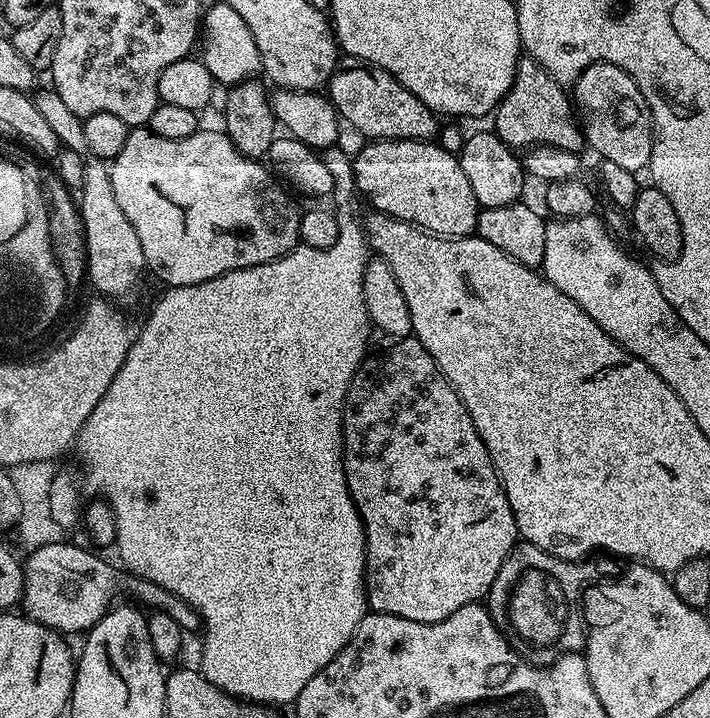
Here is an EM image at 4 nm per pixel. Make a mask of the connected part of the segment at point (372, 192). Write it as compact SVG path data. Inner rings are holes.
M374 140L365 145L352 160L352 173L357 193L363 199L365 196L375 211L406 220L433 236L455 238L475 233L478 205L474 190L470 190L470 181L466 179L466 174L462 174L462 166L453 153L441 148L439 143L427 140Z

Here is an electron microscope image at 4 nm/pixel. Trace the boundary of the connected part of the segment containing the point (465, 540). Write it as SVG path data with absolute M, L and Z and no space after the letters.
M400 338L389 344L392 345L385 352L377 356L369 355L357 367L348 387L344 399L344 473L354 506L364 523L364 594L367 607L374 612L410 618L410 622L433 624L450 618L454 610L462 610L462 606L483 601L487 597L488 591L494 586L494 578L498 578L498 570L502 570L502 562L506 562L518 543L518 533L514 510L510 510L510 502L500 485L496 467L470 418L467 406L440 373L440 367L434 358L430 358L426 346L422 346L420 340Z

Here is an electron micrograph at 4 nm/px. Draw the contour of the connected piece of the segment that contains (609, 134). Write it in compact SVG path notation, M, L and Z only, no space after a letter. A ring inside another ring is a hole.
M591 64L576 79L570 96L587 147L592 147L600 160L615 162L637 174L643 173L652 153L652 111L634 78L613 64Z

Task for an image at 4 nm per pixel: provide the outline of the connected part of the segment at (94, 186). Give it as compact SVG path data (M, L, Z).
M92 158L85 163L84 187L79 189L78 203L86 234L87 279L92 279L93 286L100 291L97 293L109 301L130 299L139 290L144 272L146 276L142 242L138 242L138 234L130 218L122 214L122 206L118 206L118 198L114 198L112 173L105 161Z

